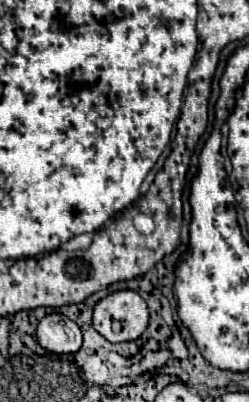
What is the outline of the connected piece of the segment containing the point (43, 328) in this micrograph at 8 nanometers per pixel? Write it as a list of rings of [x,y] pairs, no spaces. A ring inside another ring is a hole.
[[[58,313],[46,315],[38,323],[36,339],[40,347],[52,353],[76,353],[82,347],[80,327]]]

